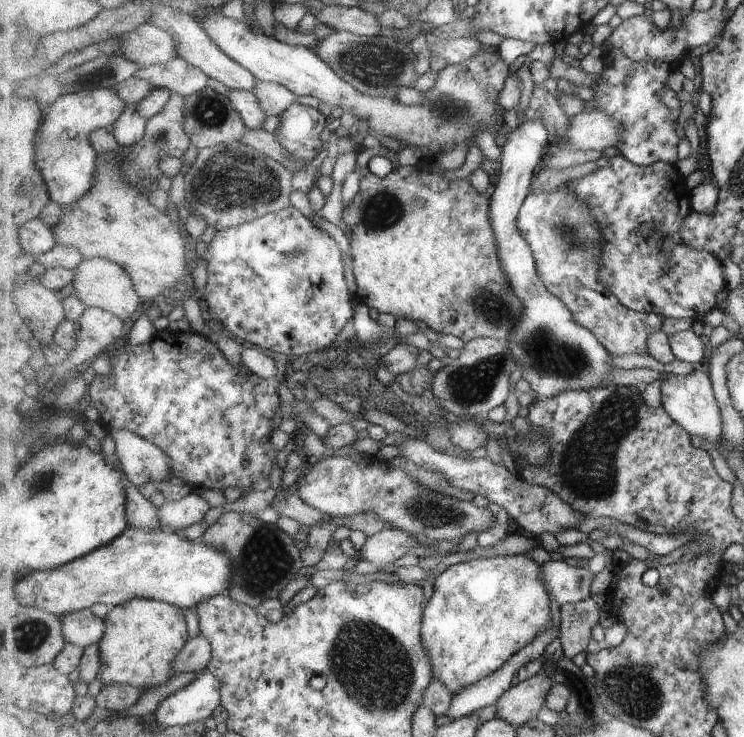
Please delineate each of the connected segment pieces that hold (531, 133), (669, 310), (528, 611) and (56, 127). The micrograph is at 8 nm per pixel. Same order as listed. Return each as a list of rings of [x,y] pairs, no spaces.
[[[527,119],[500,138],[500,177],[491,196],[492,224],[502,266],[525,306],[523,323],[508,345],[523,378],[530,384],[531,393],[543,399],[555,398],[567,391],[605,388],[610,385],[607,378],[611,372],[619,370],[609,364],[611,356],[615,356],[599,342],[599,338],[585,328],[559,298],[549,293],[538,276],[532,248],[518,230],[517,220],[523,202],[531,192],[531,182],[540,166],[541,154],[548,152],[549,144],[550,137],[542,119]]]
[[[621,154],[609,158],[609,162],[581,179],[565,182],[568,189],[580,196],[601,224],[606,239],[604,268],[600,273],[608,289],[630,310],[654,313],[664,318],[688,318],[701,322],[711,310],[717,308],[717,298],[727,291],[727,278],[723,261],[711,252],[701,251],[683,243],[681,230],[685,218],[694,215],[692,190],[685,188],[686,177],[677,166],[657,162],[650,166],[637,166]]]
[[[497,556],[495,558],[483,558],[456,564],[447,568],[442,574],[436,577],[434,580],[434,592],[428,600],[424,611],[421,632],[422,644],[430,659],[434,680],[442,683],[453,696],[460,694],[463,690],[469,689],[472,685],[477,685],[485,678],[497,673],[517,652],[529,646],[549,626],[549,622],[552,620],[551,617],[553,617],[553,613],[551,613],[551,601],[557,603],[557,600],[553,600],[553,596],[549,594],[545,582],[543,582],[543,576],[541,576],[541,572],[543,572],[541,568],[543,568],[543,564],[539,565],[535,560],[531,560],[527,556]]]
[[[98,87],[63,95],[42,110],[45,124],[37,138],[37,168],[41,170],[54,202],[63,207],[75,207],[91,194],[96,182],[98,155],[89,143],[89,134],[98,128],[112,133],[127,108],[128,103],[113,89]]]

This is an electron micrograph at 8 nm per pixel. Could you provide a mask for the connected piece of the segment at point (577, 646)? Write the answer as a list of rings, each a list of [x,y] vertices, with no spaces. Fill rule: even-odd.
[[[591,596],[581,602],[560,605],[558,638],[565,657],[574,660],[575,656],[586,652],[591,642],[591,630],[599,624],[601,614],[598,597]]]

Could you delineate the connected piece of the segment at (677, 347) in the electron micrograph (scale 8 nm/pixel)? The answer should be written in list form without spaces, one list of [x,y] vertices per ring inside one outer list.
[[[693,330],[671,335],[669,342],[675,358],[689,362],[694,368],[704,367],[709,358],[706,339],[697,336]]]

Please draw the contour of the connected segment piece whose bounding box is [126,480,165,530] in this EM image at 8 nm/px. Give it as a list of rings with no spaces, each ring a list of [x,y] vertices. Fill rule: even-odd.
[[[129,480],[126,482],[126,496],[128,503],[126,506],[126,514],[128,516],[128,527],[139,527],[140,529],[159,529],[165,528],[160,524],[158,518],[159,508],[155,508],[153,504]]]

